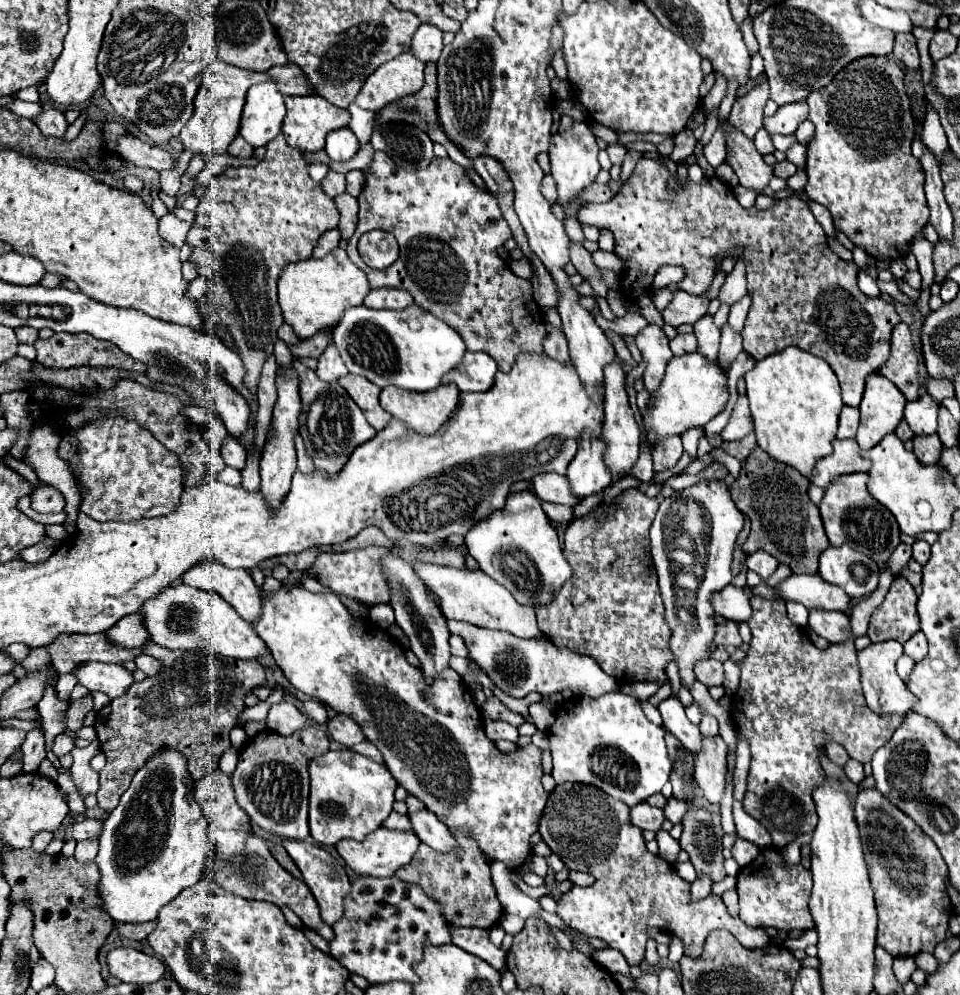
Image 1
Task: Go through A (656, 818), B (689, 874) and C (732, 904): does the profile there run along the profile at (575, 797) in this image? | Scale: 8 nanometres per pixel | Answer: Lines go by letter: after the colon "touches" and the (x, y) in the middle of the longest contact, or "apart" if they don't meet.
A: touches (632, 822)
B: touches (680, 876)
C: touches (727, 908)

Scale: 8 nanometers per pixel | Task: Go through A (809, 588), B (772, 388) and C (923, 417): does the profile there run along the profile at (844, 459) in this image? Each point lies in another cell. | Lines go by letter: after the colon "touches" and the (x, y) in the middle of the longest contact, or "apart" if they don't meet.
A: apart
B: touches (822, 457)
C: apart

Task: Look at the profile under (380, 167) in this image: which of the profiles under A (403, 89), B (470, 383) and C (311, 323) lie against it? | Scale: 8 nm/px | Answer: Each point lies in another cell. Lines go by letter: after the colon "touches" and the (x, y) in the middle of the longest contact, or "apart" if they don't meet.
A: apart
B: touches (486, 354)
C: touches (358, 268)

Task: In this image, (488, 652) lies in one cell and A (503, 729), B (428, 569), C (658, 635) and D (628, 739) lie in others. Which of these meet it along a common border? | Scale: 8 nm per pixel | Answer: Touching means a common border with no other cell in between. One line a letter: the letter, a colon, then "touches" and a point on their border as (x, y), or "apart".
A: apart
B: touches (494, 629)
C: touches (582, 654)
D: touches (596, 696)

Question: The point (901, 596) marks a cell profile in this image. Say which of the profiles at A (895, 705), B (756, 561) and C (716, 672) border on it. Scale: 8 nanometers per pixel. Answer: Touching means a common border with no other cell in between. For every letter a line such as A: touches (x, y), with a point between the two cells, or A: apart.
A: touches (887, 640)
B: apart
C: apart

